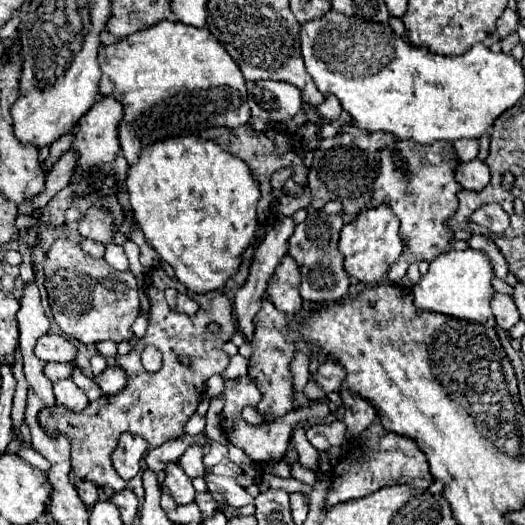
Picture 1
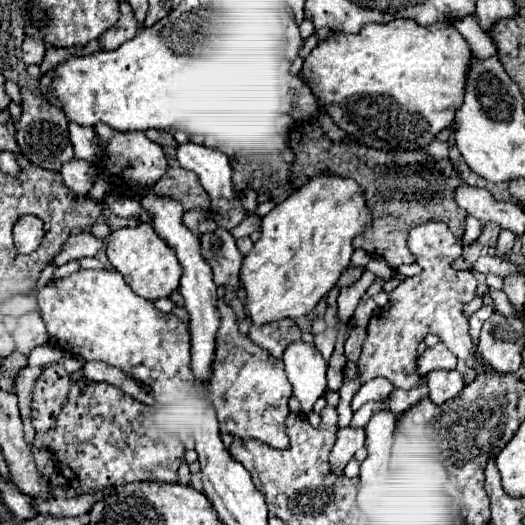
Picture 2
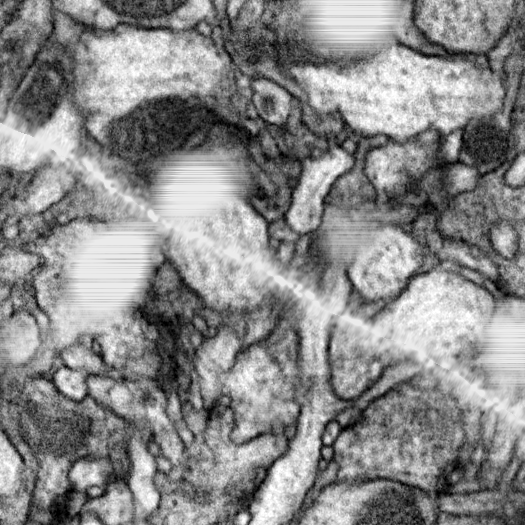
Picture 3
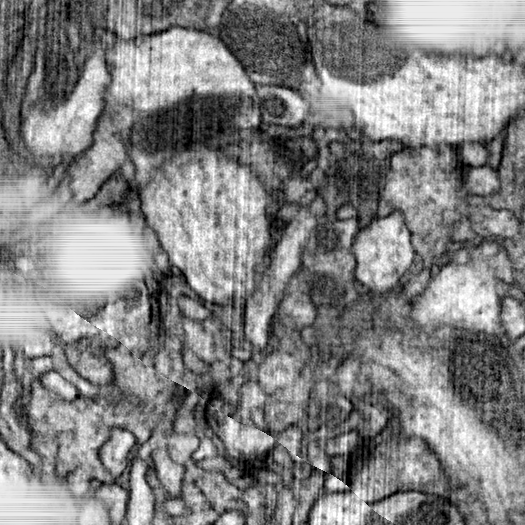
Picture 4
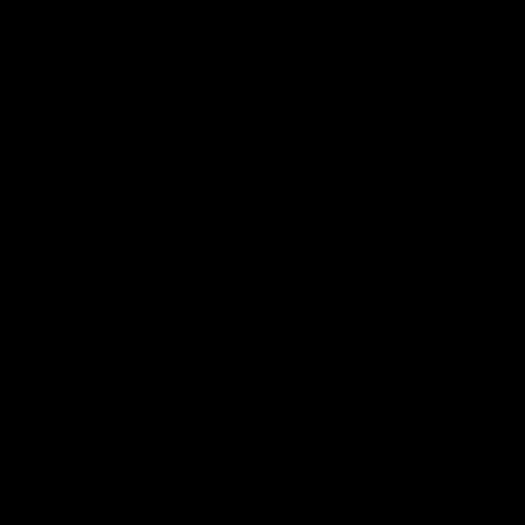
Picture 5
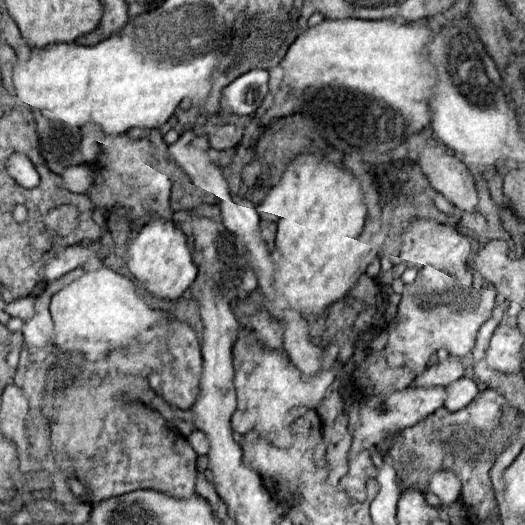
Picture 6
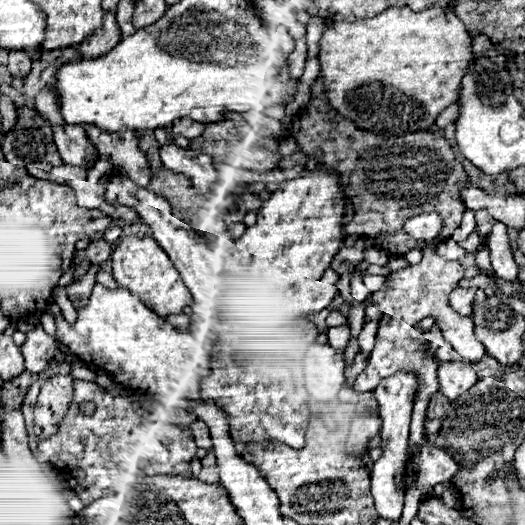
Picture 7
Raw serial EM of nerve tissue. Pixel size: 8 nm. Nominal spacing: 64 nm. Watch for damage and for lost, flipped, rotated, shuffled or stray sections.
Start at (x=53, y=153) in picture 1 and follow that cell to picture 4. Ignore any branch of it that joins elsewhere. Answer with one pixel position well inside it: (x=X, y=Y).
(x=53, y=180)

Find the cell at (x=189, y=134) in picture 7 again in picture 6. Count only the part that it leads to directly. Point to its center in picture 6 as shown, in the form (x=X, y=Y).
(x=265, y=30)

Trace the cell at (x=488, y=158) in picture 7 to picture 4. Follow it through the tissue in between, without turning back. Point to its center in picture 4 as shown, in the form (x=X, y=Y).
(x=62, y=98)

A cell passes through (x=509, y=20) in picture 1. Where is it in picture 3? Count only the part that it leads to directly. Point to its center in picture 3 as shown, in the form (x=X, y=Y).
(x=502, y=48)

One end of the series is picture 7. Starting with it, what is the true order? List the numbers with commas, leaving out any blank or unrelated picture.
7, 2, 3, 6, 4, 1

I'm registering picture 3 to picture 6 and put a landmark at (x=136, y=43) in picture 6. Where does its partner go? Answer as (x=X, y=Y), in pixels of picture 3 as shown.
(x=383, y=52)

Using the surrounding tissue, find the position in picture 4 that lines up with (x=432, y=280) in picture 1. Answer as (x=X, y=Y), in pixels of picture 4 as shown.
(x=443, y=286)

